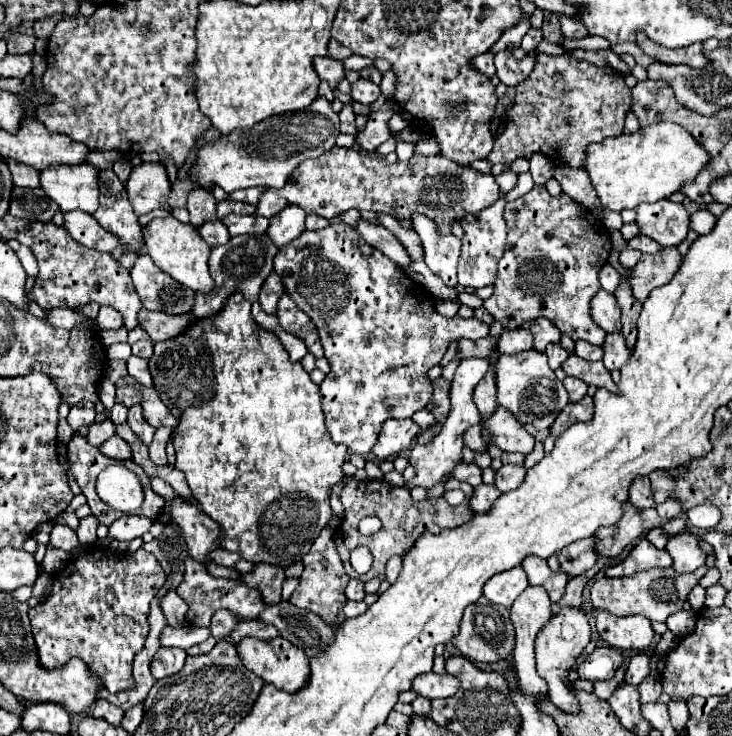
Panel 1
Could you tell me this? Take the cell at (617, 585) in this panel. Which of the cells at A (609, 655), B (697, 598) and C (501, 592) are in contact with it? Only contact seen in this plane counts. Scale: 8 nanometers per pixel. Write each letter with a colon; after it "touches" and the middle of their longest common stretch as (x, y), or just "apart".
A: apart
B: touches (691, 589)
C: apart

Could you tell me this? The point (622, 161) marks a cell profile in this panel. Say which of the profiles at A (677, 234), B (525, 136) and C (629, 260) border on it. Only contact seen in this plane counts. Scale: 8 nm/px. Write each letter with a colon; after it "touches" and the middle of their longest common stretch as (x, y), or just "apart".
A: touches (651, 202)
B: touches (597, 142)
C: apart

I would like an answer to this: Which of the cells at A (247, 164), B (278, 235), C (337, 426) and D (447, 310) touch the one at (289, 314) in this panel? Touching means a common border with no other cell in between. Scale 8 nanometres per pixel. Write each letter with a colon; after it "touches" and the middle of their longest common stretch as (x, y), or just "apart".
A: apart
B: apart
C: touches (309, 319)
D: apart

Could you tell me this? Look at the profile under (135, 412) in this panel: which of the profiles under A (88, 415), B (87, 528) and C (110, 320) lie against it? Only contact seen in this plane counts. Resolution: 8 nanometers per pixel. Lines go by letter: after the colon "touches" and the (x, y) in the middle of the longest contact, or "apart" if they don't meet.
A: apart
B: apart
C: apart

